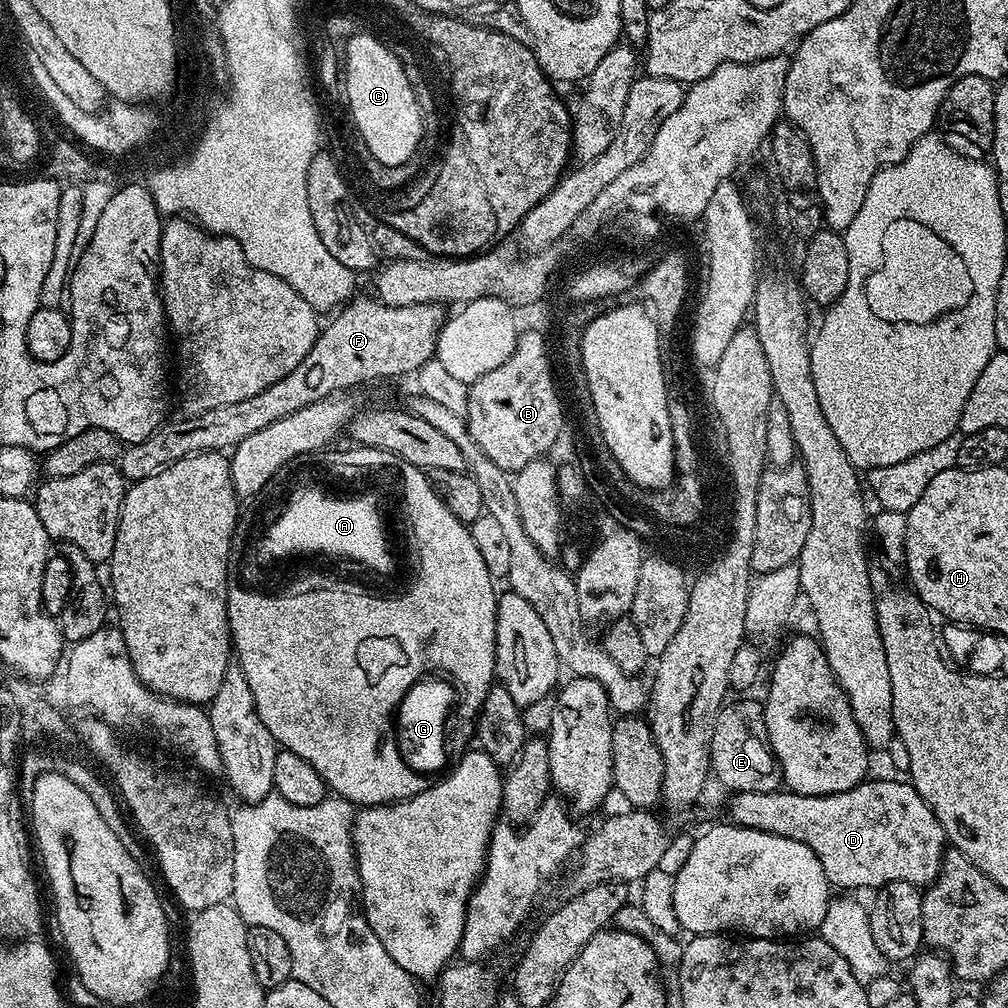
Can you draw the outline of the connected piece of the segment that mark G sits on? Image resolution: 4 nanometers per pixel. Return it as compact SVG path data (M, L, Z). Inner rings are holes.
M424 678L400 699L400 707L394 717L396 743L400 745L402 758L414 770L429 774L445 771L444 763L448 760L448 752L444 749L448 744L448 715L454 712L452 692L453 685L447 679Z

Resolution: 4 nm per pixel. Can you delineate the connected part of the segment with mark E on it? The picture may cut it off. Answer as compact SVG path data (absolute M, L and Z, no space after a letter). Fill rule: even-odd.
M736 700L725 703L714 722L714 738L710 742L711 775L738 792L775 792L782 777L776 755L768 744L764 705L757 700Z

